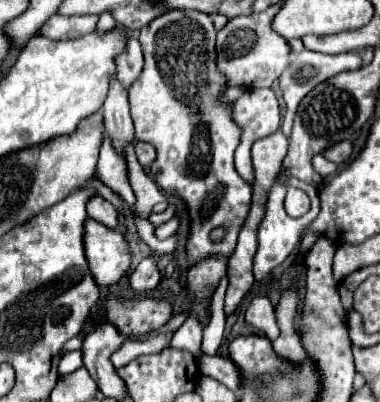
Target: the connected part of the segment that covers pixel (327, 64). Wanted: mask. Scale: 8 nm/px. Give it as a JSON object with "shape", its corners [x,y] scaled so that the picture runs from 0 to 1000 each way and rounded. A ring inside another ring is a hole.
{"shape":[[[795,127],[789,137],[768,142],[768,157],[758,162],[758,172],[737,187],[737,221],[742,221],[742,241],[753,251],[753,281],[745,291],[739,311],[742,328],[761,341],[768,326],[768,301],[774,301],[774,281],[779,266],[789,261],[789,251],[842,206],[863,201],[868,192],[879,192],[884,182],[900,177],[937,177],[947,172],[953,147],[942,132],[895,132],[895,137],[853,137],[853,132],[826,132],[826,127]]]}

